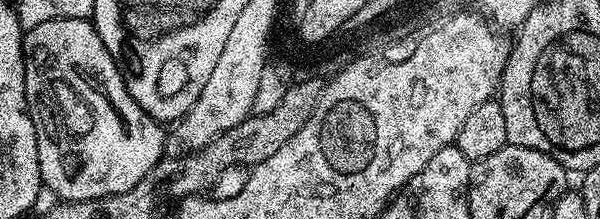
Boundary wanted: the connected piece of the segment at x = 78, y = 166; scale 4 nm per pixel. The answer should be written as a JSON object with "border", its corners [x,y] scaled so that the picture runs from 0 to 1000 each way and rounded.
{"border":[[[90,82],[75,91],[75,110],[62,110],[62,128],[43,142],[38,160],[38,361],[42,365],[42,457],[45,461],[45,521],[55,548],[55,584],[62,621],[62,712],[65,763],[72,808],[72,849],[85,863],[98,913],[107,922],[148,922],[158,909],[187,900],[190,886],[215,877],[222,840],[228,840],[237,813],[250,799],[265,753],[275,703],[275,594],[258,543],[222,457],[222,438],[212,416],[212,388],[205,379],[205,333],[198,324],[198,297],[188,274],[188,256],[175,219],[173,160],[165,155],[152,123],[153,105],[143,82]]]}

